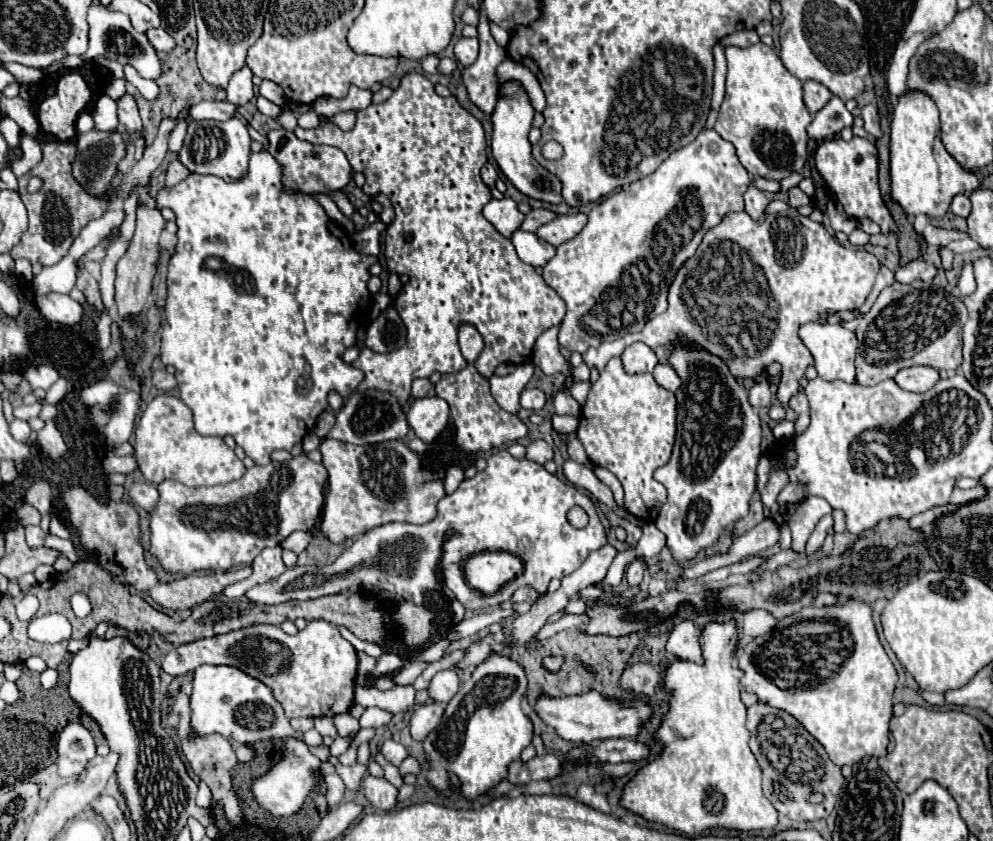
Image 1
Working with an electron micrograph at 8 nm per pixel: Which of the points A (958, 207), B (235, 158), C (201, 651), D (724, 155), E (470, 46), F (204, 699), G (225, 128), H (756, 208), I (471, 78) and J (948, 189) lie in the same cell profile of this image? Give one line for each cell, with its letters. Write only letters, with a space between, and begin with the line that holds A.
A
B G
C
D
E
F
H
I
J

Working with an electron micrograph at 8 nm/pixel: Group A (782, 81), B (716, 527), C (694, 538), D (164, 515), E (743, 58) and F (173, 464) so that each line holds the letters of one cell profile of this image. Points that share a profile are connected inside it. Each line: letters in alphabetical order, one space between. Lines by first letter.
A E
B C
D
F

